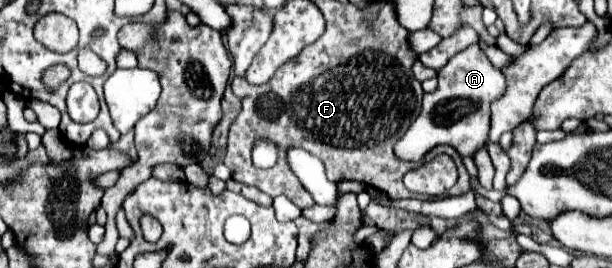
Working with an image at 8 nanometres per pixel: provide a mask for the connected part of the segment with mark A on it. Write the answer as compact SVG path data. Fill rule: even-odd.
M478 44L468 46L466 50L454 54L444 68L438 70L438 88L432 94L424 94L422 112L412 122L408 132L396 142L394 154L406 162L420 162L434 146L438 144L450 144L458 150L460 156L472 156L476 150L480 150L488 142L490 134L490 104L498 100L506 92L506 78L504 74L490 64L486 54Z

